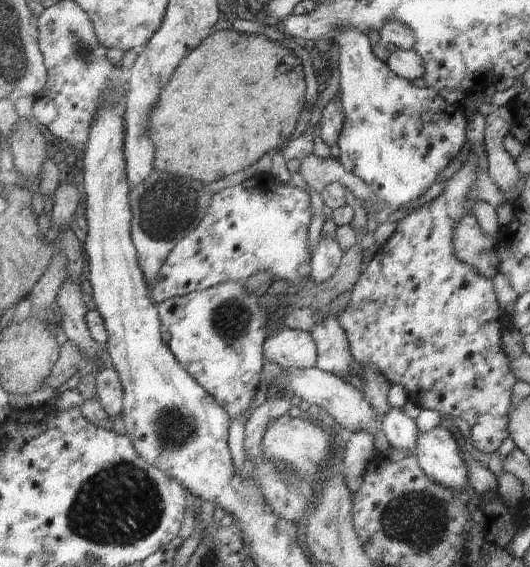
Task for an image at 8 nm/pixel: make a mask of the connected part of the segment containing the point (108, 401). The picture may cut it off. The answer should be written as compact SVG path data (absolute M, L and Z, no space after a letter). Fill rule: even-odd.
M105 368L96 374L96 385L99 395L98 400L103 405L103 409L111 415L111 418L122 414L125 391L116 368Z

